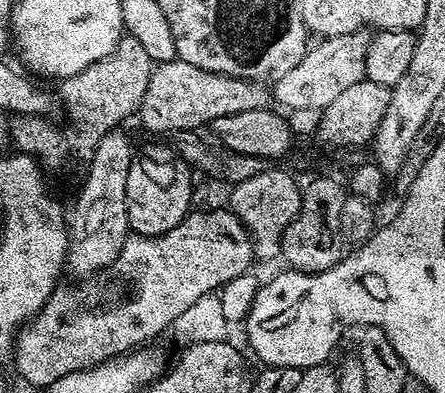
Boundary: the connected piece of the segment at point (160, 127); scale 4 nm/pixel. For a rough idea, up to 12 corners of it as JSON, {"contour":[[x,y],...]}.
{"contour":[[176,57],[151,69],[137,121],[177,136],[264,110],[261,81]]}

